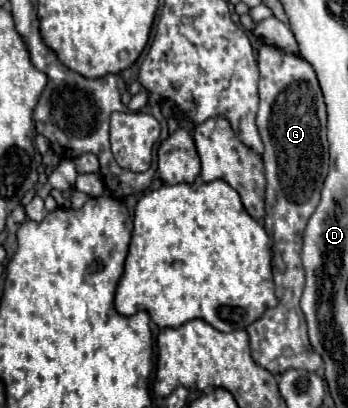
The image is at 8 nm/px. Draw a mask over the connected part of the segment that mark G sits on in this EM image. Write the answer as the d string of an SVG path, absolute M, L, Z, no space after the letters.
M260 42L258 50L258 66L260 66L260 108L256 116L256 126L260 132L260 138L264 142L264 172L266 172L266 216L264 216L264 228L272 240L272 266L274 266L274 284L276 284L276 298L278 306L270 308L264 312L262 318L252 322L246 332L250 336L250 346L252 346L252 358L256 364L272 372L274 376L282 374L288 368L298 368L298 370L318 370L322 364L322 358L318 352L312 348L306 332L306 322L304 314L298 306L302 290L304 290L304 268L300 260L302 252L302 234L308 224L308 218L312 216L314 208L318 206L320 200L320 190L326 180L328 172L328 140L326 140L326 104L322 98L322 90L318 86L316 74L312 66L300 58L286 54L274 46L266 46Z

